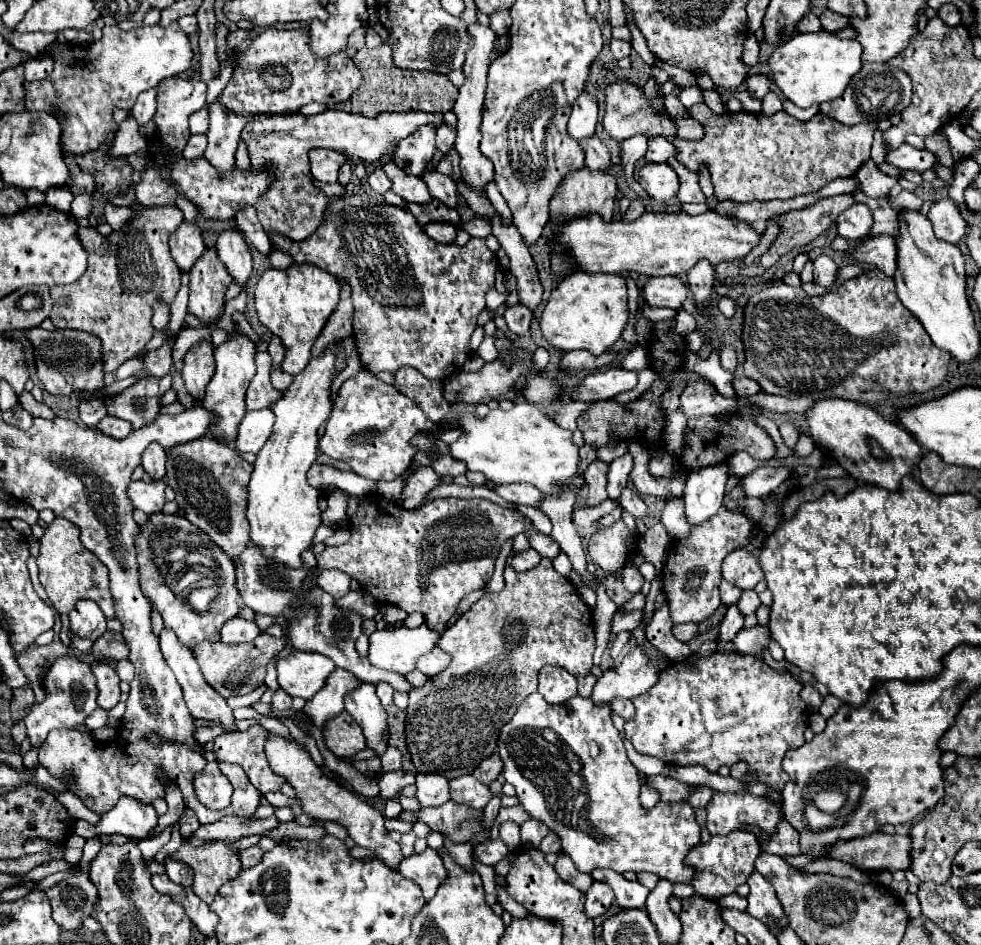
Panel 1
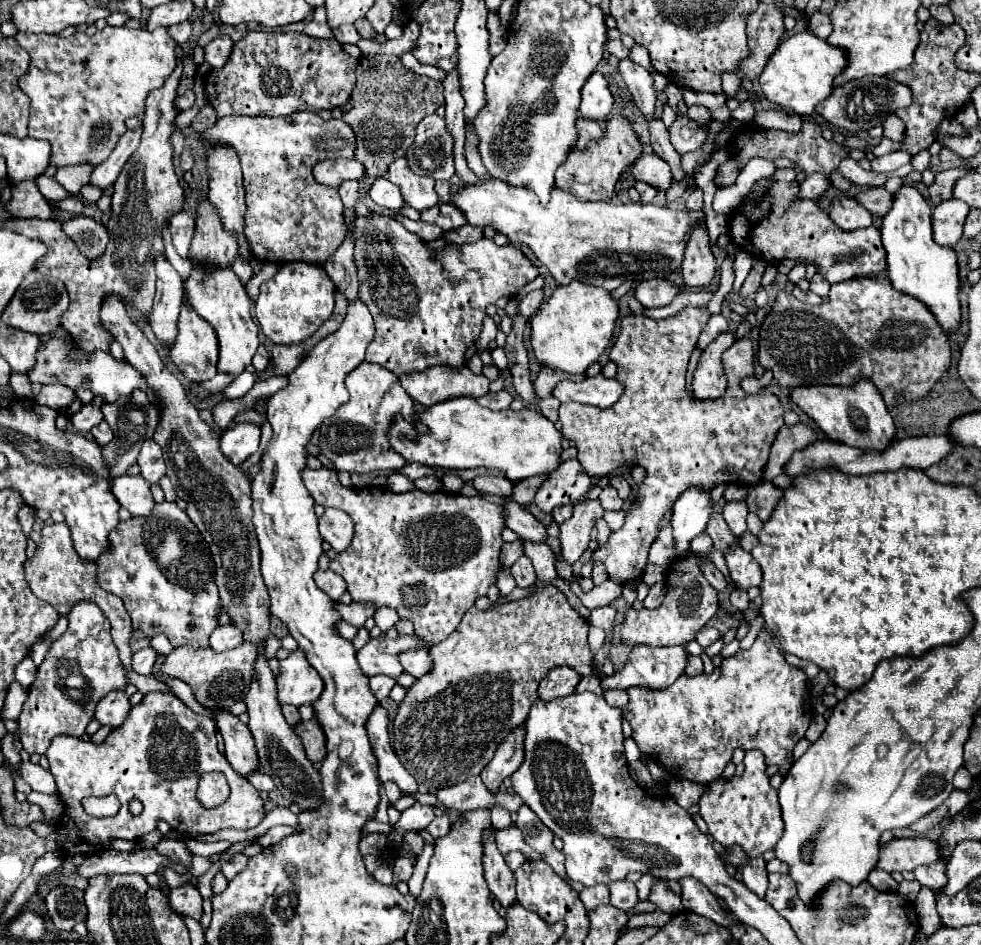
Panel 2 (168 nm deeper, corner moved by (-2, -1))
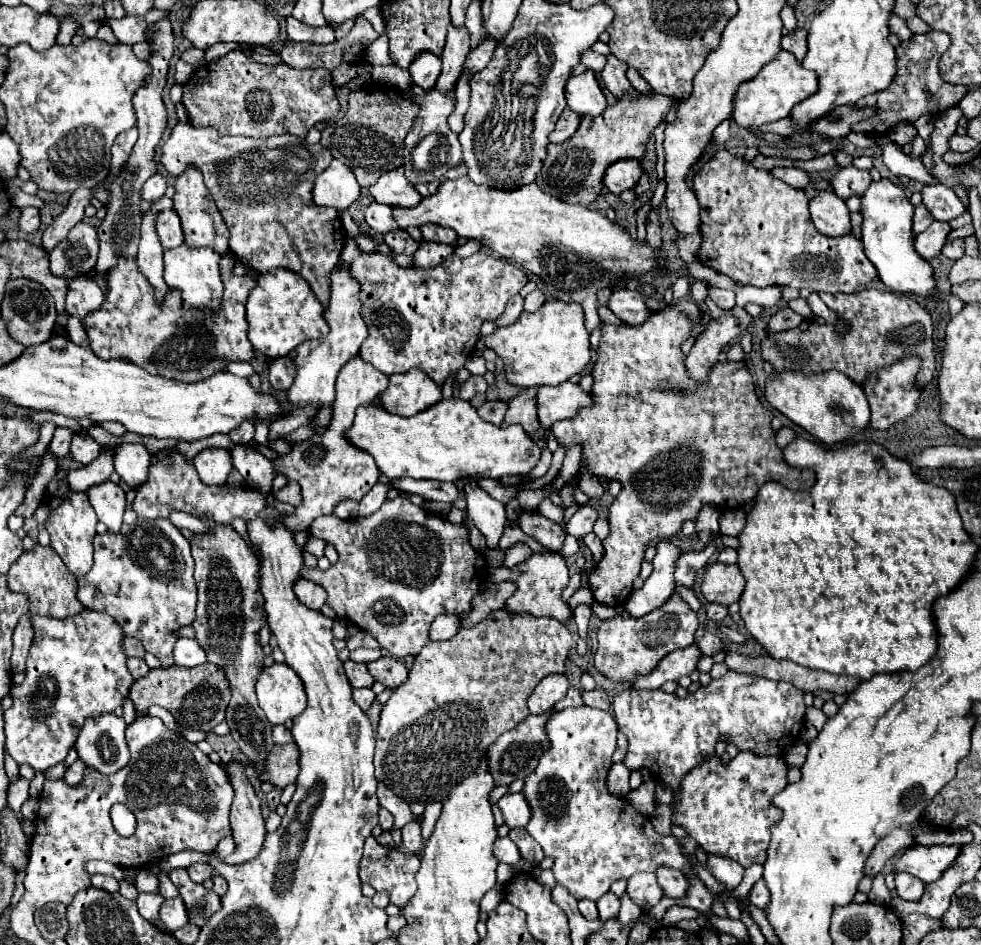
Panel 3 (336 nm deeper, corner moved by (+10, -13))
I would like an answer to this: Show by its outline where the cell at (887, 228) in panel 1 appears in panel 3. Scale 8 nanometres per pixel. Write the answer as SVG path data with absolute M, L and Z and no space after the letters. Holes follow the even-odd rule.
M774 167L771 173L775 178L783 180L797 189L804 189L810 182L810 178L805 171L794 167Z

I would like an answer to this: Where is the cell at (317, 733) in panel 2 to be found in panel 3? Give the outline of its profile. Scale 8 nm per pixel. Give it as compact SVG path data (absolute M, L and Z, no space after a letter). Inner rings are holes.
M285 744L285 746L273 746L271 754L267 756L267 772L259 776L261 780L269 780L271 784L283 788L287 784L293 784L299 776L299 750L297 744Z

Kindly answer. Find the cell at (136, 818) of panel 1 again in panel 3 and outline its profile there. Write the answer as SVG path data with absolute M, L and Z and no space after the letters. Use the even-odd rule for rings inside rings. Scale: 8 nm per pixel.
M185 868L169 870L167 874L169 874L171 882L179 888L179 894L187 906L191 924L203 926L211 918L211 914L221 908L219 896L213 890L205 890L201 884L191 882Z

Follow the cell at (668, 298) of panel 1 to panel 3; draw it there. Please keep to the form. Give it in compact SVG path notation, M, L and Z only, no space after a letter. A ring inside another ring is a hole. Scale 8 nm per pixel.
M637 290L613 292L609 298L609 310L625 324L631 324L631 326L639 326L651 316L651 310L645 304L645 296Z

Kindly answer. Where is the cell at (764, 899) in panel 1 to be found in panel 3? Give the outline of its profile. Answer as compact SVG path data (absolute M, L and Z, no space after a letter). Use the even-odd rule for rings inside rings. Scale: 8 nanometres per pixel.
M707 856L707 866L709 866L709 872L725 884L725 888L729 892L733 892L741 880L743 880L743 866L737 864L735 860L729 860L729 858L723 858L723 856Z

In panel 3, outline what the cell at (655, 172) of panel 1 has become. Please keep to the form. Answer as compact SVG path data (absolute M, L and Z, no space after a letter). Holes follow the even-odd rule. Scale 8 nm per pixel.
M619 160L617 164L611 164L611 168L607 168L603 184L613 194L619 194L623 190L633 190L637 186L641 174L643 174L643 168L641 168L639 160Z

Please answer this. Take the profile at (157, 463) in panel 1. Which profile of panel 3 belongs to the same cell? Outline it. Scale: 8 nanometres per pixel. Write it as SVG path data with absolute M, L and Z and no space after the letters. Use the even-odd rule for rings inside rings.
M121 444L115 456L115 470L131 490L141 488L147 482L151 466L151 454L143 444Z

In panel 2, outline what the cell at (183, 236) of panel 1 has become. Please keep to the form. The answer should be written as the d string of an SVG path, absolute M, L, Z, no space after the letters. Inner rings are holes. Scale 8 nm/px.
M181 210L175 216L171 216L169 226L171 226L175 250L183 258L187 258L189 256L189 246L191 246L191 240L193 240L193 230L195 230L195 218L193 218L193 214L189 210Z

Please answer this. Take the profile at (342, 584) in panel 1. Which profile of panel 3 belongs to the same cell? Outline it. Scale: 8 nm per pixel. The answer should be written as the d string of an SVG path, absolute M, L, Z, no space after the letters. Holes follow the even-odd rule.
M301 578L295 584L295 594L303 604L307 604L309 608L315 608L315 610L319 610L327 600L325 588L315 584L315 582L311 582L311 580L305 580L305 578Z

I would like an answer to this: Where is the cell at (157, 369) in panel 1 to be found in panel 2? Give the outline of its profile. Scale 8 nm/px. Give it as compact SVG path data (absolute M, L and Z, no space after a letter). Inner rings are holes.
M165 254L153 258L157 270L157 292L153 300L151 328L159 342L169 348L177 336L177 318L183 304L183 280Z

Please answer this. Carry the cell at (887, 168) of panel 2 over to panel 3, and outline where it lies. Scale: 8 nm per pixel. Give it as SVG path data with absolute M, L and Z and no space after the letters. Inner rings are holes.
M855 166L839 168L833 176L833 190L841 200L847 200L853 194L863 194L867 186L873 182L869 170L859 170Z

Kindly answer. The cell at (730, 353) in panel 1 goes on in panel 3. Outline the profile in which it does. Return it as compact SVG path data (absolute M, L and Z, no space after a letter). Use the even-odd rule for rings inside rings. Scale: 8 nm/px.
M683 300L675 306L665 306L663 310L657 310L649 316L649 320L641 326L611 326L611 324L605 324L603 326L603 334L601 334L601 344L597 348L597 360L593 364L593 390L591 390L591 396L593 396L593 408L583 408L583 412L579 412L577 418L569 418L569 420L559 420L551 426L551 432L557 440L559 446L563 446L565 450L573 448L573 446L581 446L581 468L585 468L587 472L591 472L593 476L597 478L605 478L605 480L619 480L623 484L623 490L621 494L615 498L615 502L611 504L609 508L609 536L603 540L603 548L605 548L605 554L601 558L601 562L595 566L595 570L591 572L589 576L589 588L593 592L593 598L605 606L623 606L625 600L629 598L631 594L631 586L633 586L633 580L639 576L639 568L641 568L641 562L643 562L643 552L647 548L647 544L651 540L663 540L663 538L671 538L673 534L677 534L681 530L681 524L685 520L695 520L697 512L701 510L703 504L715 504L717 508L721 510L729 510L729 508L741 508L745 506L745 502L753 500L759 492L759 488L769 482L769 480L777 480L781 482L785 488L789 490L809 490L813 484L815 484L815 476L811 470L797 470L797 468L791 468L783 462L783 454L781 454L781 448L777 446L775 442L775 432L771 428L771 418L773 414L761 406L761 402L757 400L757 394L755 394L755 384L753 384L753 376L749 374L745 362L717 362L717 366L713 368L709 380L705 384L695 384L687 372L685 372L685 366L683 366L683 352L681 352L681 344L692 336L693 329L699 324L701 320L702 312L699 310L699 306L693 302L693 300Z

